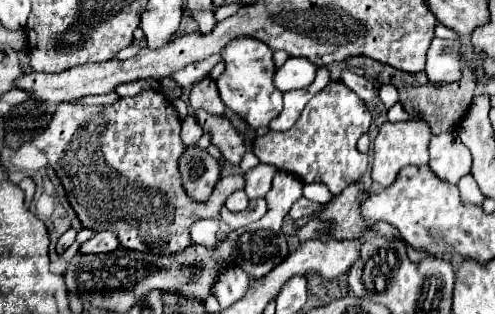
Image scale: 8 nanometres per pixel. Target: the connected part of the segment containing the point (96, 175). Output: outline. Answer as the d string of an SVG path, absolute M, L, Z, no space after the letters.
M146 93L136 97L122 97L110 107L78 107L70 103L60 103L48 129L34 139L34 145L46 153L50 165L58 173L68 201L78 213L82 227L100 231L114 231L120 245L130 251L150 251L156 255L176 255L188 249L190 235L188 229L198 219L218 217L220 207L235 191L244 190L242 175L221 178L210 197L210 203L194 203L182 191L182 181L178 179L178 159L184 153L180 141L180 117L174 105L162 93Z

